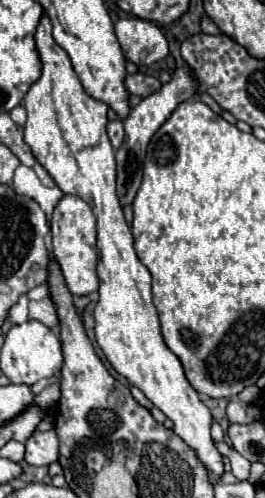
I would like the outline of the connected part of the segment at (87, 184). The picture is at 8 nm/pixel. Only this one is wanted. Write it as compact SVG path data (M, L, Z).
M47 16L41 18L35 40L43 62L43 74L23 98L27 110L27 122L23 128L25 144L63 194L83 198L97 218L97 274L101 284L99 302L95 306L97 344L111 366L135 384L173 422L173 432L195 450L197 458L207 468L209 478L217 482L225 474L225 468L223 456L211 438L211 410L187 382L179 358L163 342L159 316L151 302L151 272L135 252L133 234L119 204L115 152L107 136L109 108L105 102L87 94L67 52L55 44Z

